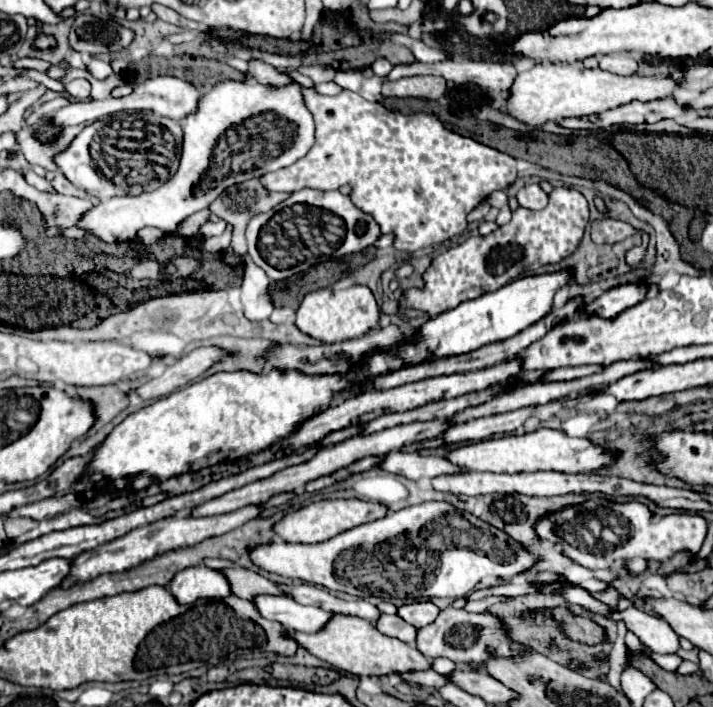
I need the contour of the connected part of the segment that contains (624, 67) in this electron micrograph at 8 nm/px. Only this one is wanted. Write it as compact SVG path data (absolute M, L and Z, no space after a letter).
M609 53L601 57L601 65L603 71L609 73L617 73L617 75L633 75L637 73L637 59L631 53Z

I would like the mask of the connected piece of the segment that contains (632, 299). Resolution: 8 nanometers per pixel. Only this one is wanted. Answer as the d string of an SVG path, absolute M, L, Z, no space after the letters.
M645 279L637 281L637 283L627 283L627 285L617 285L609 291L605 291L601 297L589 301L583 311L587 315L595 313L601 315L605 319L611 319L619 313L623 313L625 309L637 305L639 301L645 299L645 295L649 293L649 283Z

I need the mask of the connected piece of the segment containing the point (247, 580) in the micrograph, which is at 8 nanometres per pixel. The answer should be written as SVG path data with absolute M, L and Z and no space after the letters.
M229 567L219 569L219 573L223 573L225 579L229 581L231 593L241 599L253 599L255 595L283 595L283 589L277 583L261 577L251 569Z

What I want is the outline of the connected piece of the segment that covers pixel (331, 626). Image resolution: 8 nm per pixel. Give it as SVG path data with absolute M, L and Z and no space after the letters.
M331 615L327 621L327 627L317 633L299 633L299 631L287 631L291 639L297 641L299 647L307 649L311 655L327 661L335 669L343 669L353 675L389 675L389 673L407 673L407 671L421 671L429 669L429 659L421 655L415 647L405 645L399 639L387 637L375 629L371 621L365 621L361 617L353 615Z

